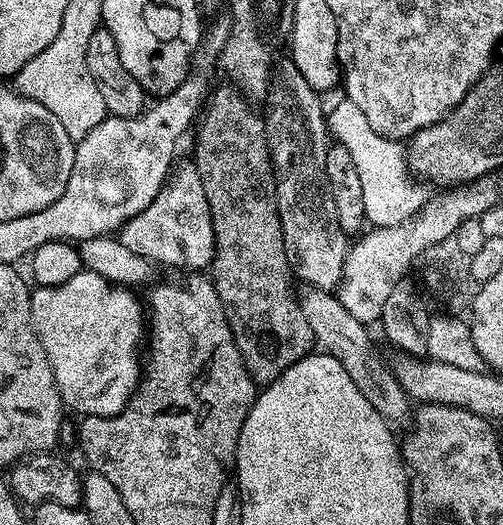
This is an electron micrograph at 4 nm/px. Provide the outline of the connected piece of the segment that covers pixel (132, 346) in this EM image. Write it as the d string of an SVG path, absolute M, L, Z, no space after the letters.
M81 269L58 286L37 286L31 293L33 327L37 330L55 376L57 390L66 407L78 410L81 416L111 416L118 414L137 389L143 369L142 359L137 359L137 349L142 349L143 335L147 330L147 314L137 303L132 289L107 281L95 272Z

